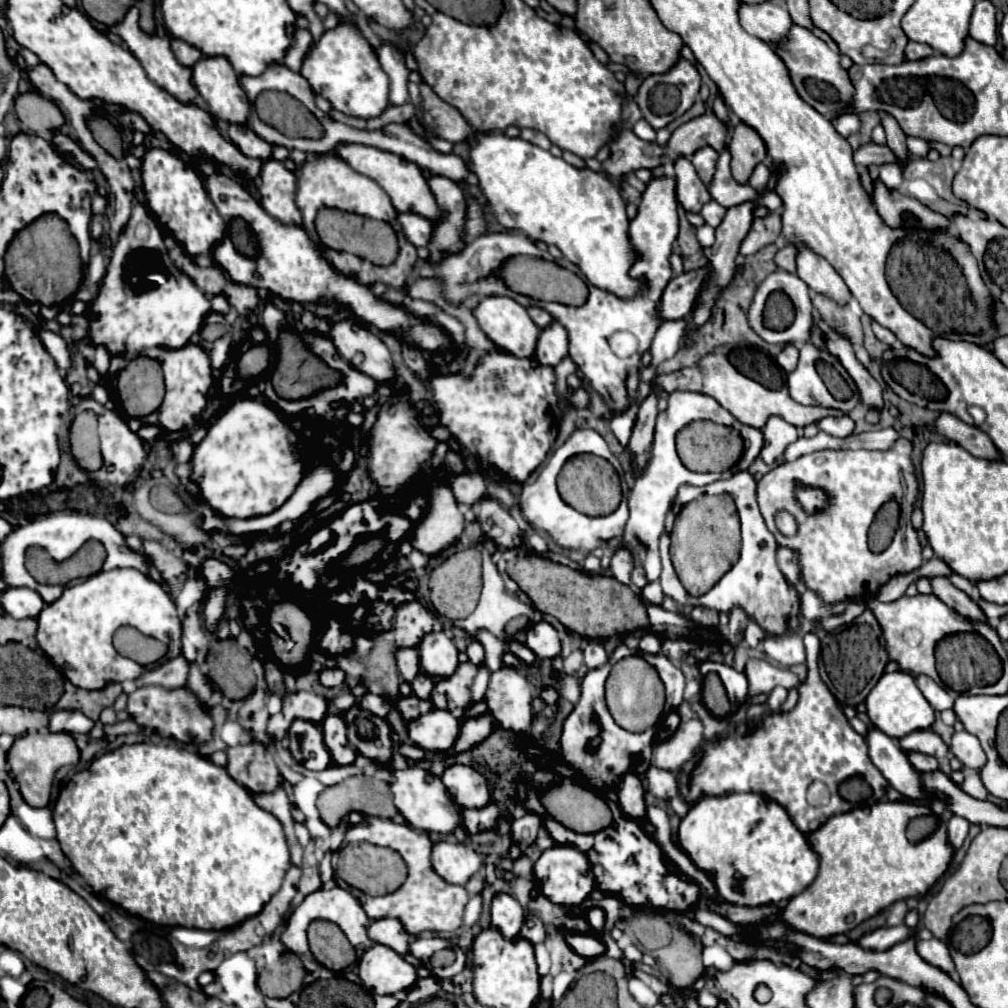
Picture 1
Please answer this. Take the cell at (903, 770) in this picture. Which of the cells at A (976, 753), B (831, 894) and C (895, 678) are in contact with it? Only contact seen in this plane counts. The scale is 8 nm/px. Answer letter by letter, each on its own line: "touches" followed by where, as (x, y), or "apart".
A: apart
B: touches (914, 801)
C: touches (884, 733)

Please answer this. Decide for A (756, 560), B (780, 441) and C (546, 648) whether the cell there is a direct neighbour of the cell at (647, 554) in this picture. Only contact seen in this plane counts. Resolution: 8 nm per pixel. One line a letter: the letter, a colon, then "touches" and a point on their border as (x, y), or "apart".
A: touches (664, 522)
B: touches (763, 442)
C: apart

